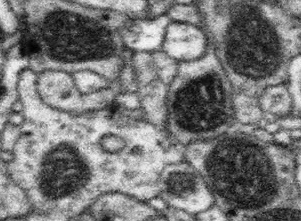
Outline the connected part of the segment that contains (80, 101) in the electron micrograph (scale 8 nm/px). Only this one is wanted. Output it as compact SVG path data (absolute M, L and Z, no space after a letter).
M44 70L39 73L37 89L50 107L67 111L72 116L114 106L117 91L111 86L92 93L82 93L74 86L74 74L56 70Z

